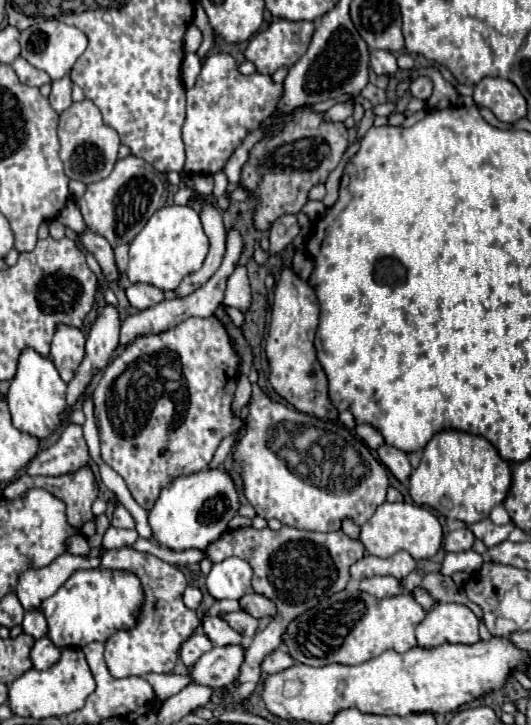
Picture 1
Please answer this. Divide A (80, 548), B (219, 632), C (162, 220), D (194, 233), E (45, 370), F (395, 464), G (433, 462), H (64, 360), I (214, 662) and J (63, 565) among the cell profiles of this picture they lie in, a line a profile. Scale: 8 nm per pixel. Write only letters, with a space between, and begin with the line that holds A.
A
B
C D
E
F
G
H
I
J

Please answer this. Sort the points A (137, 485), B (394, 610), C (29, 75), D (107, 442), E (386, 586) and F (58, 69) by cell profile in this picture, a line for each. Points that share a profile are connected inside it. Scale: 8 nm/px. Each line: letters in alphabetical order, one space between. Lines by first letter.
A D
B
C
E
F

